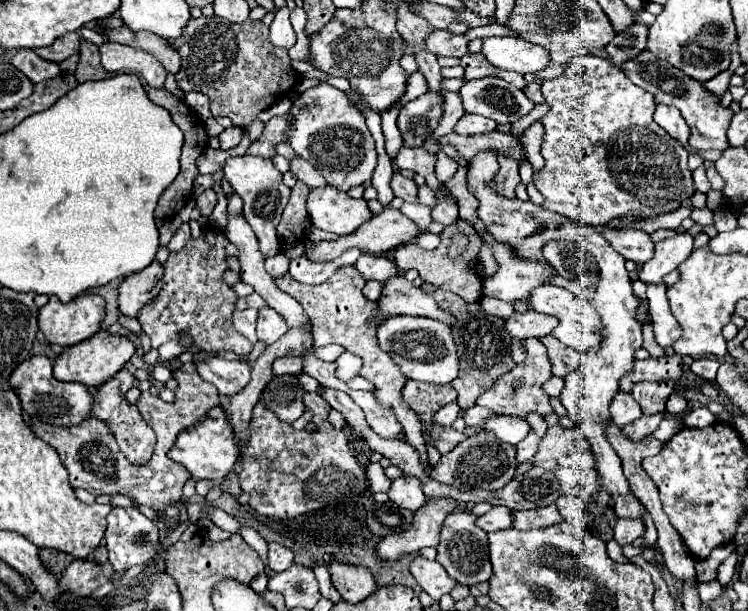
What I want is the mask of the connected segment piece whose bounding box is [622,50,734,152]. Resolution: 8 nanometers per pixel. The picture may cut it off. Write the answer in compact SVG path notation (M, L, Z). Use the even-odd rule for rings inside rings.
M644 50L640 52L634 60L628 60L622 64L622 72L640 88L644 88L646 92L650 92L656 102L668 104L668 106L676 106L682 114L682 118L686 120L686 124L690 126L690 146L698 148L698 150L726 150L728 138L726 138L726 130L730 126L732 120L732 110L724 108L720 104L720 96L708 92L700 82L696 82L694 78L688 78L682 70L676 70L674 66L670 66L668 62L656 58L652 52Z

